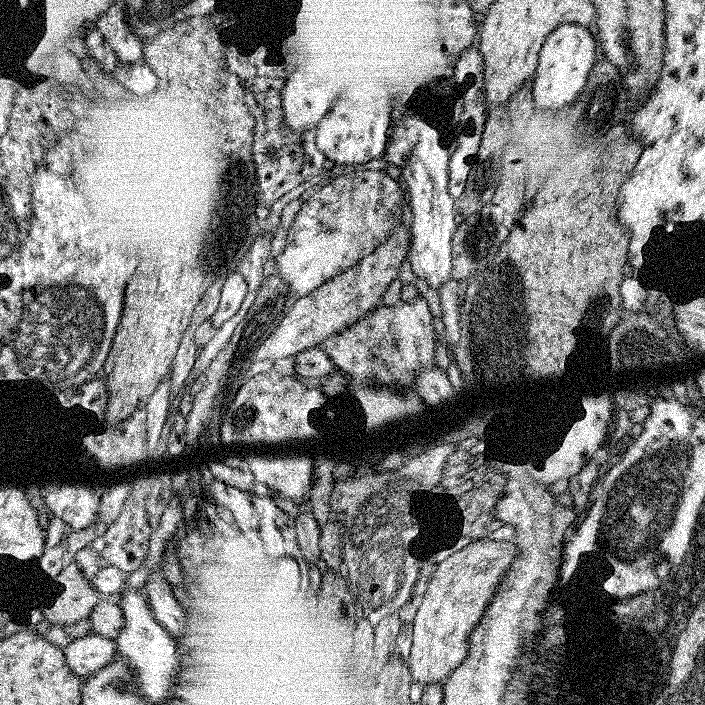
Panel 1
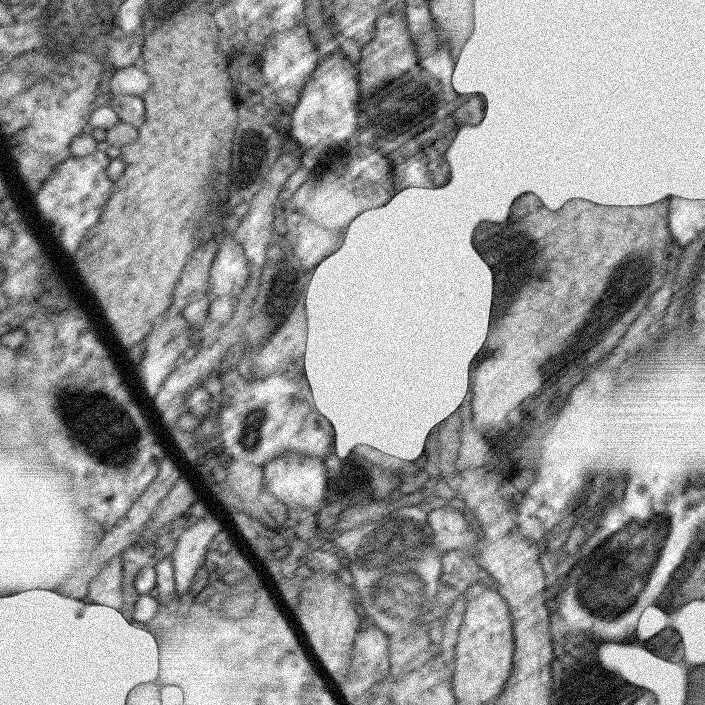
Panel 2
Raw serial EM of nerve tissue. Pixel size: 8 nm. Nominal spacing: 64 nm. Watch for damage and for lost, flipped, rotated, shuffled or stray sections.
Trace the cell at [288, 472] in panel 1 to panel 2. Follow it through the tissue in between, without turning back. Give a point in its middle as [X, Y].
[298, 479]

